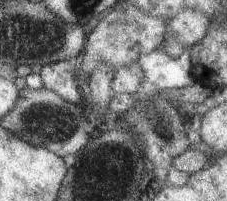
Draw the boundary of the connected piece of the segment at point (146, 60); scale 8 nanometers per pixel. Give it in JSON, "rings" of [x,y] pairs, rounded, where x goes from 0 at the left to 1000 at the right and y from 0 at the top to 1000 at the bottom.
{"rings":[[[714,229],[692,249],[621,274],[621,289],[599,313],[639,373],[648,428],[683,433],[692,453],[744,463],[758,443],[846,433],[868,408],[846,363],[841,244],[824,244],[789,294],[771,294],[744,284]]]}

